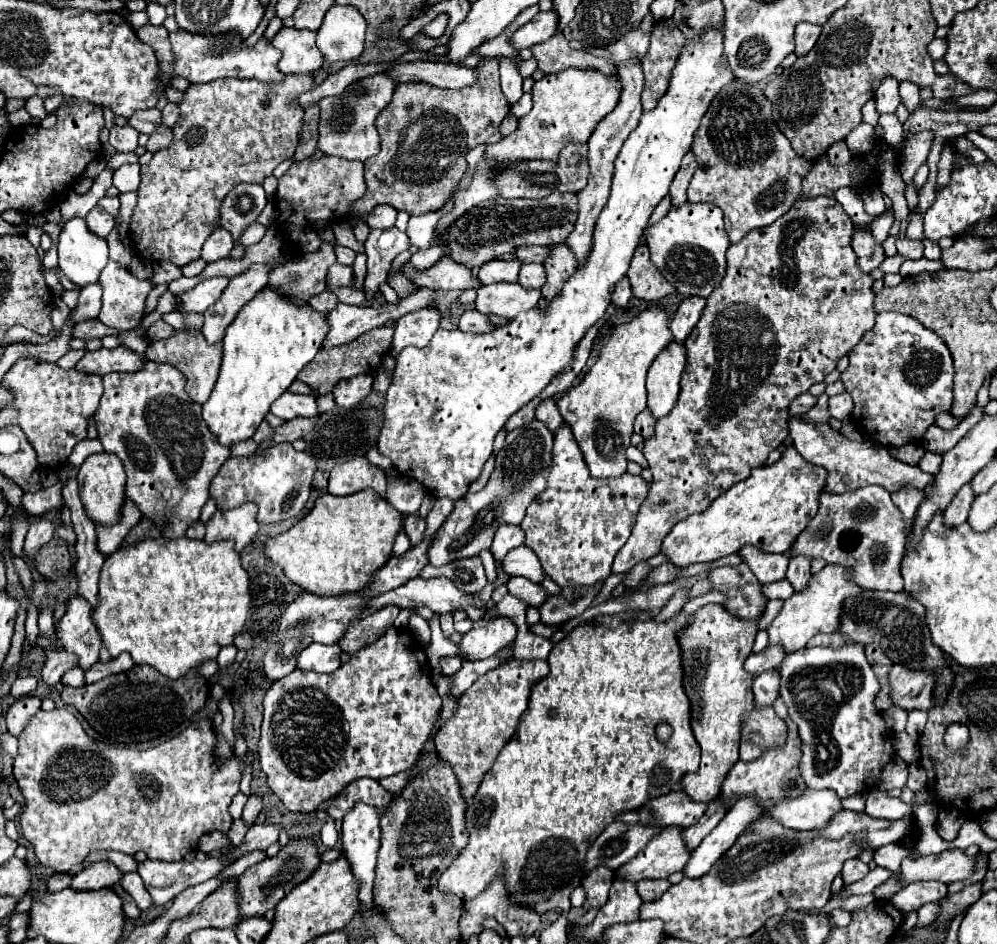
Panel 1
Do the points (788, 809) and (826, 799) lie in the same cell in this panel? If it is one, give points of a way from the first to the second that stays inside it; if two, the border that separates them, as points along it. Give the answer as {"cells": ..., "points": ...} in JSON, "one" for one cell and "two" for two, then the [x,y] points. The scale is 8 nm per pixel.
{"cells":"one","points":[[807,804]]}

